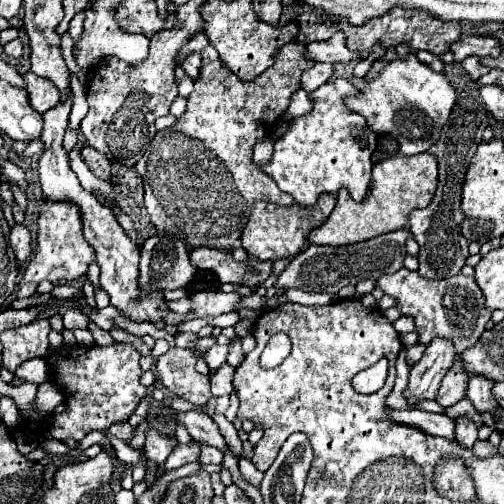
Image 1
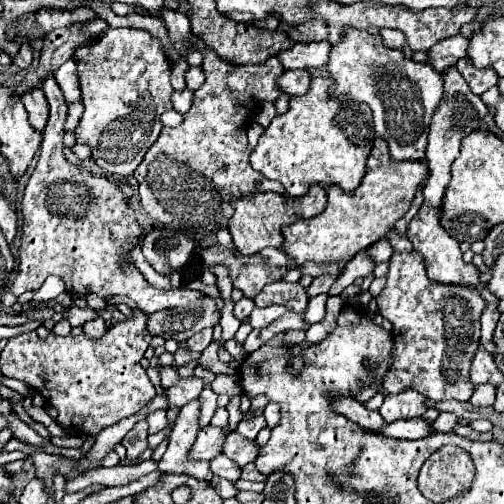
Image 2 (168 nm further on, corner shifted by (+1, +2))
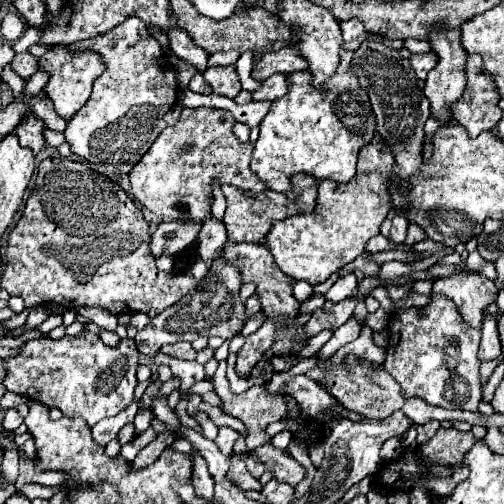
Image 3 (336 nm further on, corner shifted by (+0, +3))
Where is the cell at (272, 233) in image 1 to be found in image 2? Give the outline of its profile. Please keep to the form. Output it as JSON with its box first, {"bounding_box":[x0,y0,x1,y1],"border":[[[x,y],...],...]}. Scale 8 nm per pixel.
{"bounding_box":[229,185,327,255],"border":[[[313,185],[307,191],[307,195],[295,199],[279,193],[255,193],[243,199],[235,199],[231,201],[231,205],[235,207],[235,213],[229,221],[229,233],[233,237],[233,243],[243,255],[255,255],[265,247],[275,247],[275,249],[283,247],[283,231],[281,231],[283,225],[289,225],[297,219],[299,221],[313,219],[319,213],[323,213],[327,205],[327,193],[321,185]]]}

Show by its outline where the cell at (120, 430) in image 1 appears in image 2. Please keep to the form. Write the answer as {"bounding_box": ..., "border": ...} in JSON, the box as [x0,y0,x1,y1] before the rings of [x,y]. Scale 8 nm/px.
{"bounding_box":[121,421,147,463],"border":[[[139,421],[121,441],[127,449],[127,457],[131,463],[137,463],[143,451],[147,449],[147,421]]]}

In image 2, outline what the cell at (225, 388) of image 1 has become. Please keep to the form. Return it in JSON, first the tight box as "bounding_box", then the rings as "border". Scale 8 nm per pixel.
{"bounding_box":[199,385,217,427],"border":[[[207,385],[207,387],[203,387],[199,397],[201,397],[201,417],[199,417],[199,423],[201,423],[201,427],[205,427],[211,421],[215,409],[217,409],[217,393],[211,389],[211,385]]]}

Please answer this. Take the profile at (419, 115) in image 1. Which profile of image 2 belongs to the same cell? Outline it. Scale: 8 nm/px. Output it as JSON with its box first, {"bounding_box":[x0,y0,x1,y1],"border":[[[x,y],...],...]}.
{"bounding_box":[327,27,443,159],"border":[[[347,27],[343,41],[331,49],[327,69],[335,81],[331,87],[333,97],[339,97],[341,87],[347,87],[345,93],[349,93],[353,101],[367,103],[371,107],[373,129],[389,143],[391,159],[425,159],[427,129],[443,97],[443,79],[433,65],[415,63],[407,59],[403,51],[385,47],[381,35]]]}

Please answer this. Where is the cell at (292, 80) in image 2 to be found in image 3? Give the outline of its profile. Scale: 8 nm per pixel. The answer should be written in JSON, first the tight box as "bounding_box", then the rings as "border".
{"bounding_box":[252,74,288,102],"border":[[[276,74],[276,76],[270,76],[266,82],[262,82],[262,86],[252,92],[252,100],[254,102],[260,102],[260,100],[276,100],[280,96],[284,96],[284,90],[288,90],[288,84],[286,84],[286,74]]]}

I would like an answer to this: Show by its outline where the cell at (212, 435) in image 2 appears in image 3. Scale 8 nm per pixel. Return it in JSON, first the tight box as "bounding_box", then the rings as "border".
{"bounding_box":[216,428,238,456],"border":[[[220,428],[218,430],[218,438],[216,438],[216,444],[218,444],[218,448],[226,454],[226,456],[230,456],[232,454],[232,446],[234,446],[234,442],[238,440],[238,432],[236,430],[232,430],[232,428]]]}

